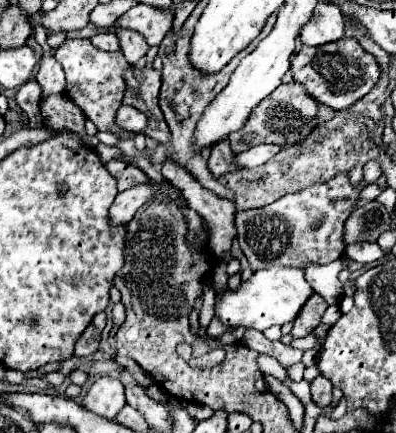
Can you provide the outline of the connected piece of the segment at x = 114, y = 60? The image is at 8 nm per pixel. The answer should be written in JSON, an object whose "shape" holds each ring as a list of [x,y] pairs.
{"shape":[[[73,38],[65,40],[57,52],[55,60],[65,68],[67,74],[67,94],[73,98],[73,102],[83,110],[83,114],[95,122],[95,126],[101,132],[113,132],[117,136],[123,136],[125,130],[121,130],[115,124],[115,114],[119,106],[123,104],[123,94],[127,90],[123,74],[129,70],[129,62],[121,52],[103,52],[89,38]]]}

